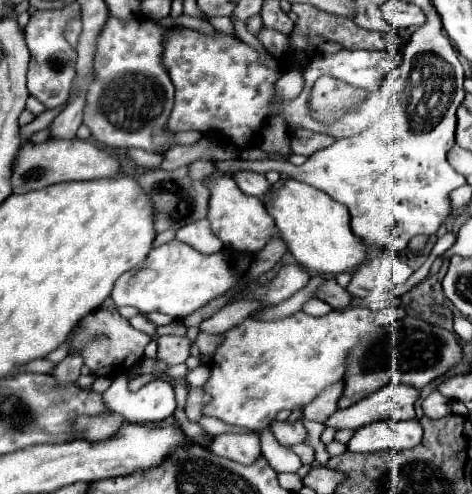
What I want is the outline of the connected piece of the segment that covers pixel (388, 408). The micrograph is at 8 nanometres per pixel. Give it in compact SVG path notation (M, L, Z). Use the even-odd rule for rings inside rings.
M389 382L375 394L363 398L355 406L347 410L337 410L325 426L333 428L351 428L357 430L365 424L377 422L377 420L411 420L415 418L415 400L419 398L419 390L401 384L401 382Z

